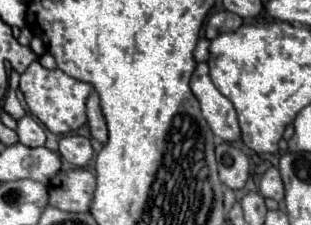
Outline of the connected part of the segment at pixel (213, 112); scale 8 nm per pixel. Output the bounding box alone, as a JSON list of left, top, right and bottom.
[190,62,240,142]

